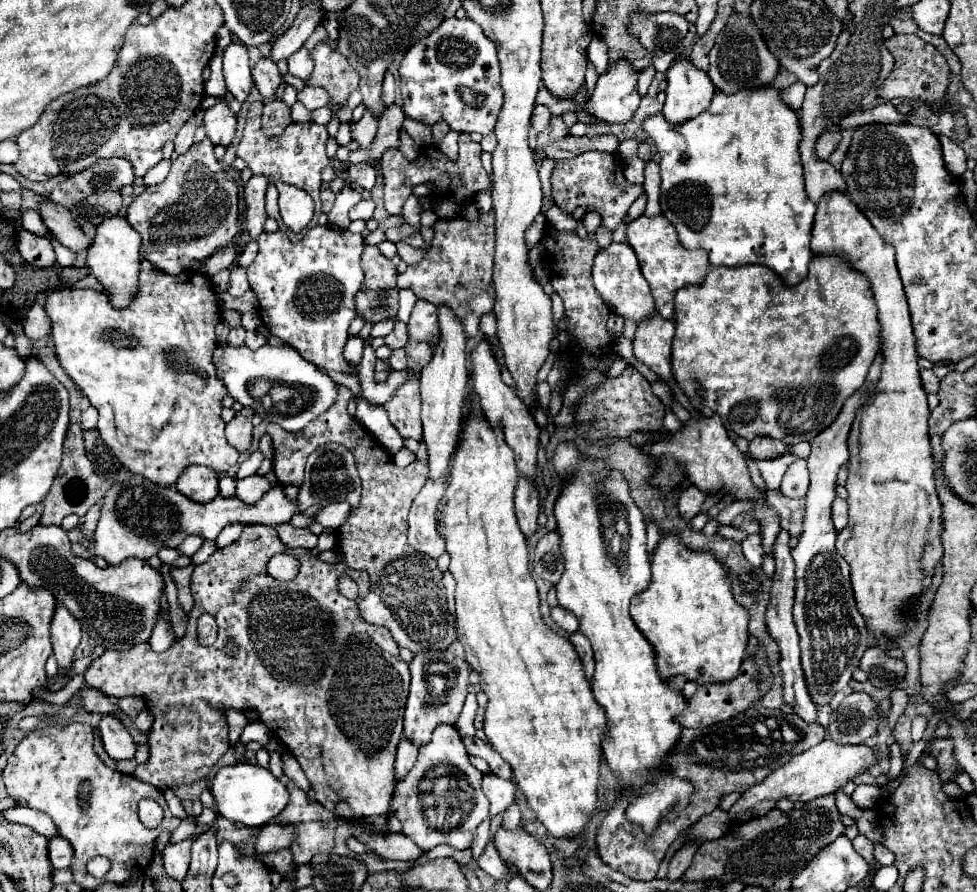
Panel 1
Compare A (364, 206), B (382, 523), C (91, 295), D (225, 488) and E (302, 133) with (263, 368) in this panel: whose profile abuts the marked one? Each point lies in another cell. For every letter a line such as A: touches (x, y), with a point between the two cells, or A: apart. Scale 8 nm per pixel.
A: apart
B: touches (311, 421)
C: touches (216, 370)
D: apart
E: apart

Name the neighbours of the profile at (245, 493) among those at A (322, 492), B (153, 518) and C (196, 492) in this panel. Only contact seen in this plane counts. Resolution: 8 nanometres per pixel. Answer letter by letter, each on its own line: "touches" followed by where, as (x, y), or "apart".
A: apart
B: touches (254, 502)
C: apart

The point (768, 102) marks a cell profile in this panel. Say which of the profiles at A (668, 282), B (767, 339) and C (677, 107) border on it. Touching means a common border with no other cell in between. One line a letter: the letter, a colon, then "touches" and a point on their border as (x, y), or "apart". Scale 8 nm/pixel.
A: touches (681, 243)
B: touches (770, 269)
C: touches (689, 117)

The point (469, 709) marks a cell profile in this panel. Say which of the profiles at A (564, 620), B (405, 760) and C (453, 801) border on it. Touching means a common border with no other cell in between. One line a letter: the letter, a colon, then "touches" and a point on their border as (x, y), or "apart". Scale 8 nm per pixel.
A: apart
B: apart
C: touches (458, 732)

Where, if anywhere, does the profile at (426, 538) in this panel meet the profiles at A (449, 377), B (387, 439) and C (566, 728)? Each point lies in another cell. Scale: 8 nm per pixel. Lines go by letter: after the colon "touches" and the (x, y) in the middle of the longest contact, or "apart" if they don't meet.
A: touches (438, 476)
B: apart
C: touches (438, 510)

